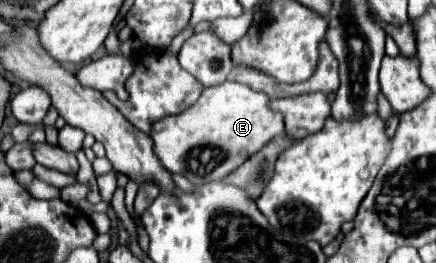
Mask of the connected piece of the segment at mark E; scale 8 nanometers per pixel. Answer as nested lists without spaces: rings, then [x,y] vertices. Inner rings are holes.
[[[234,80],[204,88],[196,104],[176,116],[158,120],[150,132],[162,166],[172,174],[184,174],[192,184],[224,180],[234,168],[242,166],[254,152],[280,134],[284,134],[284,116],[270,110],[270,96]],[[204,150],[210,150],[212,156],[204,154]]]

